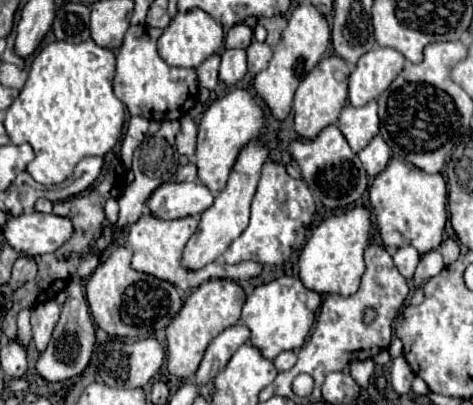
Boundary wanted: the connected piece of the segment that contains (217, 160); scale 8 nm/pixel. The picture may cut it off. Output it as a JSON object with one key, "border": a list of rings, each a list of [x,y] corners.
{"border":[[[235,89],[229,95],[213,101],[209,105],[209,109],[203,113],[201,123],[199,123],[197,149],[195,149],[195,165],[197,165],[199,181],[213,195],[217,195],[227,185],[229,171],[231,171],[241,147],[247,141],[259,137],[263,131],[265,131],[263,111],[245,89]]]}

